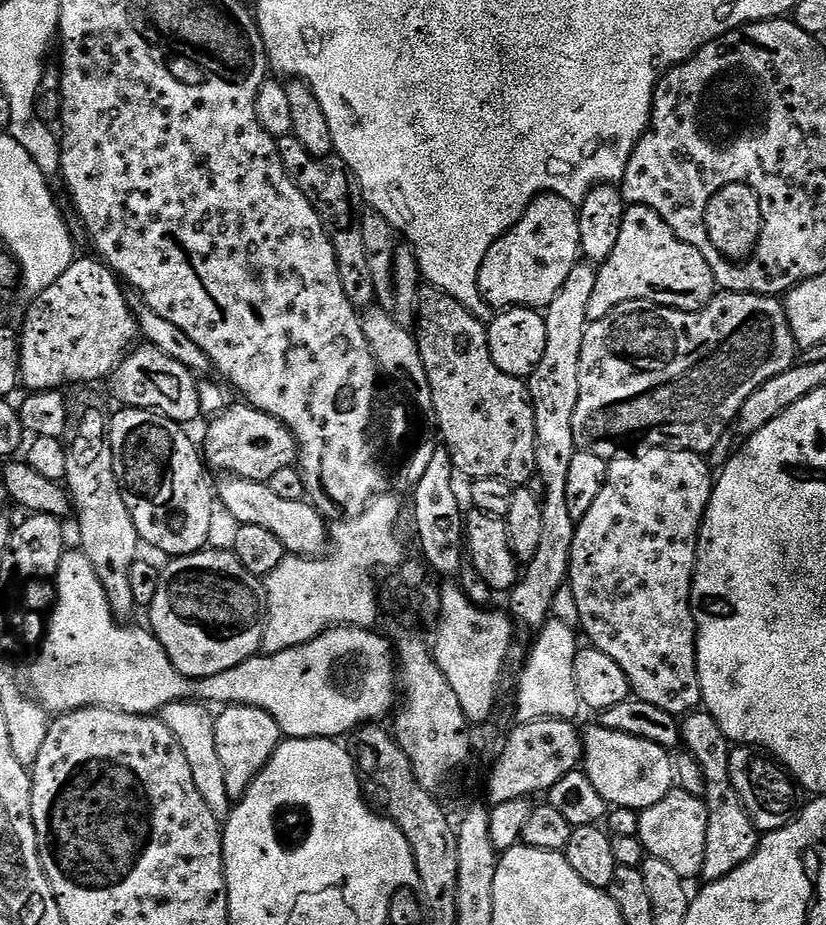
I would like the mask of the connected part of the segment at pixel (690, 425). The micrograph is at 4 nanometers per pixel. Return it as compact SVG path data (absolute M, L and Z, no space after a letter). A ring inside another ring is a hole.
M717 291L712 301L699 308L697 312L683 312L677 308L663 308L661 304L651 304L645 300L631 300L620 304L610 314L591 321L582 338L580 355L580 373L578 374L578 406L574 406L574 442L581 452L598 454L603 460L615 460L618 456L627 456L645 452L648 448L673 448L707 454L718 446L718 442L733 427L736 415L742 410L742 402L758 390L770 378L790 370L798 360L798 345L788 325L783 303L775 295L759 296L753 292Z

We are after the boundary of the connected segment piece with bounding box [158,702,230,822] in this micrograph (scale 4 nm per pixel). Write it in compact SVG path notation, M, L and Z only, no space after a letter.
M181 702L168 704L160 709L158 718L168 727L170 734L178 738L178 746L182 746L182 754L186 754L186 762L190 762L190 774L194 774L194 786L198 786L198 794L206 801L206 806L222 822L228 819L230 798L226 794L226 778L222 775L222 762L218 758L218 746L214 746L214 726L216 716L208 713L203 703Z

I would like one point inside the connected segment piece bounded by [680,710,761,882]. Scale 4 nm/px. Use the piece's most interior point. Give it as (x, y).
(731, 838)

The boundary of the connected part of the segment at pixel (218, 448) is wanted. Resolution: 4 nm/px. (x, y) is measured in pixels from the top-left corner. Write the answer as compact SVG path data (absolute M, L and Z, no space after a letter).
M247 402L239 403L233 403L221 416L211 417L207 421L208 429L204 432L204 444L202 440L202 455L207 467L212 470L217 468L218 471L224 472L220 474L227 474L229 477L242 480L267 482L277 470L293 467L297 463L298 449L296 439L285 424L278 422L278 418L252 407Z

